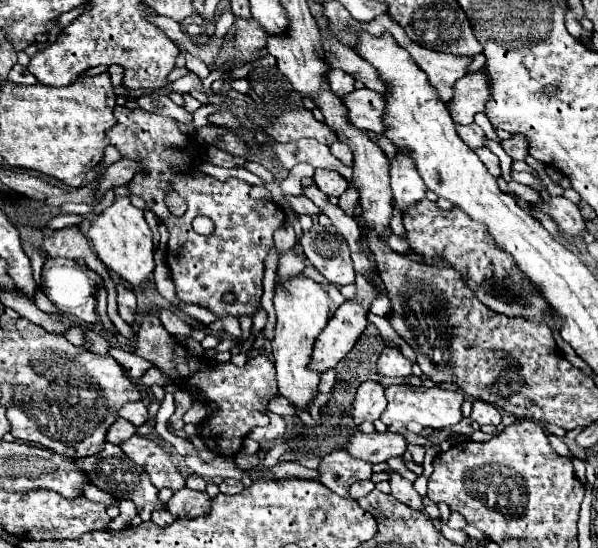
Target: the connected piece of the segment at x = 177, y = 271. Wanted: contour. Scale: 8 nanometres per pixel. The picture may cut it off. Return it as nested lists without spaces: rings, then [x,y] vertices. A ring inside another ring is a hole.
[[[115,105],[115,119],[117,119],[117,125],[113,129],[109,129],[109,133],[107,133],[109,143],[113,143],[123,157],[137,161],[145,169],[145,173],[135,173],[131,183],[127,183],[127,189],[131,195],[139,195],[147,203],[147,209],[151,209],[157,215],[157,219],[161,223],[165,223],[165,227],[169,231],[169,241],[167,241],[167,249],[165,249],[165,263],[167,263],[171,279],[175,283],[177,297],[183,303],[193,303],[193,305],[201,305],[201,307],[211,309],[219,319],[225,315],[235,315],[235,317],[253,315],[253,311],[259,305],[259,299],[263,295],[265,259],[275,245],[273,233],[285,223],[283,209],[273,201],[251,199],[249,197],[251,185],[247,181],[241,181],[235,177],[231,177],[227,181],[219,181],[211,175],[195,173],[195,161],[201,157],[201,149],[191,137],[187,137],[185,133],[179,131],[179,125],[175,119],[147,113],[145,109],[139,109],[139,107],[129,109],[125,105]],[[169,191],[177,191],[183,199],[187,199],[187,211],[183,217],[171,215],[169,207],[165,205],[165,197]],[[197,215],[205,215],[215,223],[215,231],[211,235],[203,237],[191,229],[191,221]],[[227,291],[235,293],[233,303],[221,301],[223,293],[227,293]]]

